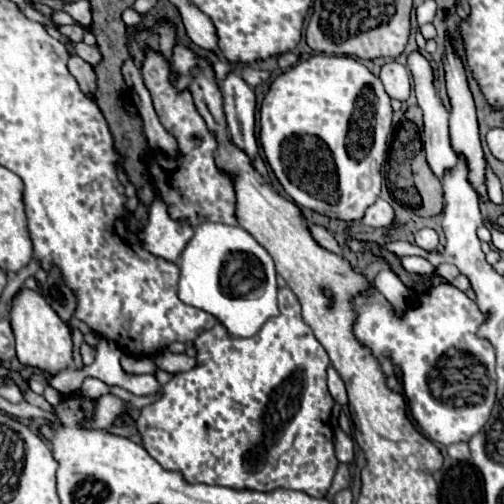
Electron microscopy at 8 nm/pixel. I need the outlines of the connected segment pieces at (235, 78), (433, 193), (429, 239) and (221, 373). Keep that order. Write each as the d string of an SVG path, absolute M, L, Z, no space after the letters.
M228 73L222 81L222 99L232 143L242 149L250 157L250 161L254 161L258 153L258 143L254 135L256 95L252 87L240 75Z
M424 153L416 155L412 163L412 173L414 173L414 185L422 199L422 205L416 209L416 213L420 217L432 217L442 213L442 183L436 179L436 175L432 175L424 159Z
M420 229L416 233L416 245L426 249L426 251L436 251L438 249L438 233L434 229Z
M282 287L278 289L278 305L280 305L280 315L268 319L268 323L264 323L264 327L254 335L254 337L246 337L246 339L232 339L224 327L220 327L220 323L216 323L212 329L200 333L194 341L194 349L196 349L196 367L192 367L186 373L176 373L160 391L160 399L144 405L138 415L136 427L138 433L142 437L142 447L166 469L166 471L178 471L182 473L186 483L206 483L206 485L222 485L222 487L230 487L230 489L252 489L252 491L274 491L278 487L282 489L294 489L294 491L302 491L310 497L326 497L332 479L336 475L336 467L338 467L338 459L334 455L334 433L330 427L330 415L332 415L332 407L334 407L334 399L328 393L326 387L326 369L330 367L330 359L324 351L324 347L316 341L312 329L304 323L302 315L300 315L300 303L296 299L296 295L292 293L290 287Z

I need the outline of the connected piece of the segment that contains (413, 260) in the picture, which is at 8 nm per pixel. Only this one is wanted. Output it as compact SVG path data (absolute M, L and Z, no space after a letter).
M398 257L400 265L408 271L408 273L418 273L418 275L426 275L426 273L434 273L434 267L422 259L422 257Z

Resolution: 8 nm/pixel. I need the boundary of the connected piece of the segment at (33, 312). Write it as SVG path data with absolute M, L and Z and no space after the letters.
M22 289L14 297L14 303L10 309L10 323L16 337L16 355L24 367L34 367L44 373L56 375L58 371L64 371L72 365L74 345L72 345L70 327L56 315L56 311L44 301L40 293Z

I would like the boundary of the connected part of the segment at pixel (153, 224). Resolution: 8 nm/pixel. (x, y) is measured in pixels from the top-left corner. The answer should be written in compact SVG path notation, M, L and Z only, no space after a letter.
M154 201L148 213L148 221L140 233L140 241L152 255L176 263L184 247L192 239L192 227L188 223L176 223L168 217L166 207Z

